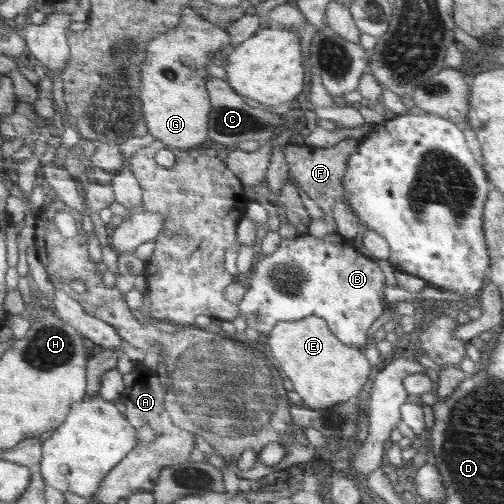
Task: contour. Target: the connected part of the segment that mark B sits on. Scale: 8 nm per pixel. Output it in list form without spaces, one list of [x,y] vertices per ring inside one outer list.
[[[337,232],[325,234],[321,238],[307,233],[282,239],[277,250],[264,255],[264,258],[260,259],[245,276],[248,280],[248,291],[237,306],[248,327],[256,329],[264,339],[279,322],[302,321],[304,317],[316,315],[327,320],[327,327],[345,346],[364,348],[368,338],[368,328],[372,326],[374,318],[385,312],[384,274],[380,272],[376,262],[356,252],[348,241]]]

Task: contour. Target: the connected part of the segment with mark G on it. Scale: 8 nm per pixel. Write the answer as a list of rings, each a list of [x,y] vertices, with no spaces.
[[[188,5],[176,28],[161,34],[147,48],[147,61],[142,68],[142,103],[147,132],[166,146],[198,148],[208,135],[211,99],[207,89],[210,56],[218,48],[227,48],[230,36]]]

